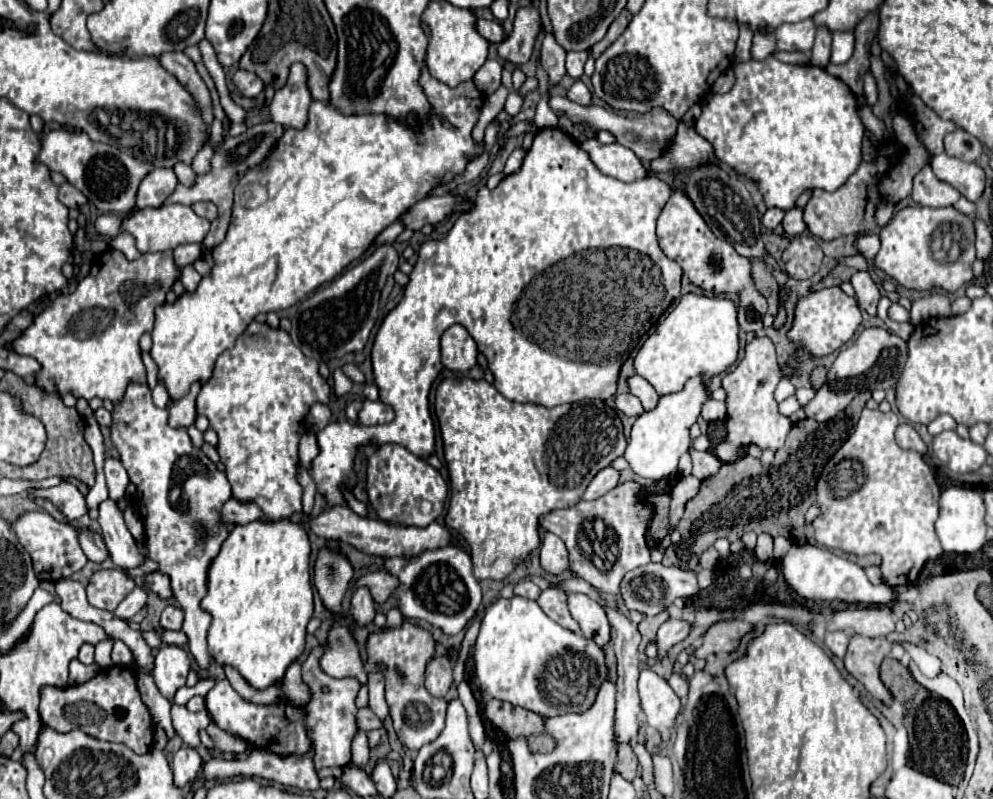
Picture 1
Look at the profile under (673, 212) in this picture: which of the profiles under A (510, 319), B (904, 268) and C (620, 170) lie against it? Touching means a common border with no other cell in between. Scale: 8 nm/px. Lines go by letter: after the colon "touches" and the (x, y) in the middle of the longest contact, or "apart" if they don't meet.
A: touches (658, 243)
B: apart
C: apart

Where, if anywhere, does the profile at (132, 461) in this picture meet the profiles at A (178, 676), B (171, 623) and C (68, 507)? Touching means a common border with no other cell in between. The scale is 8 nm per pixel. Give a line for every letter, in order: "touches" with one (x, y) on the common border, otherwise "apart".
A: touches (189, 655)
B: touches (183, 614)
C: apart

